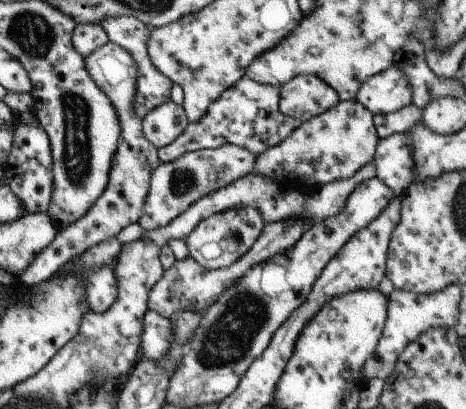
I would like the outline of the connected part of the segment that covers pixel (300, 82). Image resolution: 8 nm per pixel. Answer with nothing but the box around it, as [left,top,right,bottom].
[279,74,340,122]

